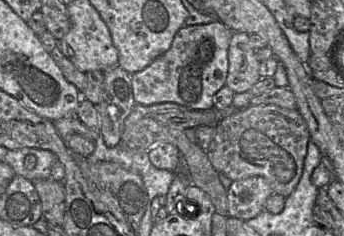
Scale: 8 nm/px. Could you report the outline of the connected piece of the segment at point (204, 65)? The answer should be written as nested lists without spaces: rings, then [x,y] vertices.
[[[221,21],[182,26],[176,33],[171,47],[163,55],[142,71],[131,75],[135,102],[144,106],[171,102],[189,110],[210,110],[214,108],[215,94],[226,85],[229,66],[228,48],[233,33]]]

